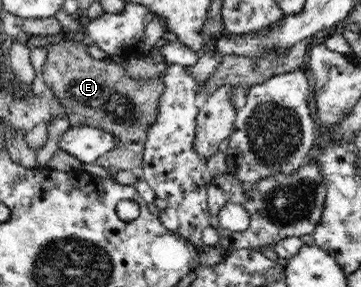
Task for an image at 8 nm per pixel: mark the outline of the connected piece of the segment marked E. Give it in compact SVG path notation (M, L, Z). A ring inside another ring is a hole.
M48 55L48 62L42 68L42 77L46 85L52 89L65 109L66 117L72 117L79 125L102 129L117 139L117 146L101 155L96 165L114 167L118 170L138 171L143 159L143 146L148 129L158 115L158 101L164 93L164 82L160 77L149 80L136 80L124 72L124 68L107 59L96 60L88 55Z

